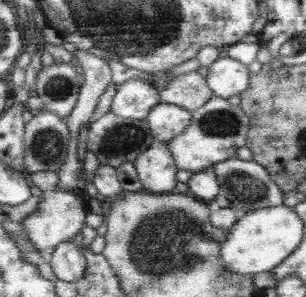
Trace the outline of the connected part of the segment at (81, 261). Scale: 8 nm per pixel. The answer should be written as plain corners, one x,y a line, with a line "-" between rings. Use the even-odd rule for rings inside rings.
64,241
49,254
55,275
62,281
78,281
84,279
88,269
88,261
84,251
74,245
73,241

